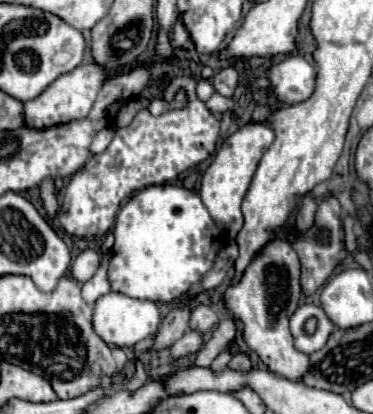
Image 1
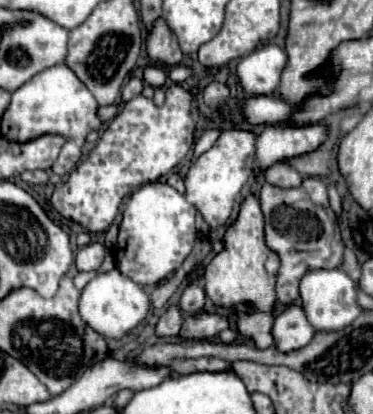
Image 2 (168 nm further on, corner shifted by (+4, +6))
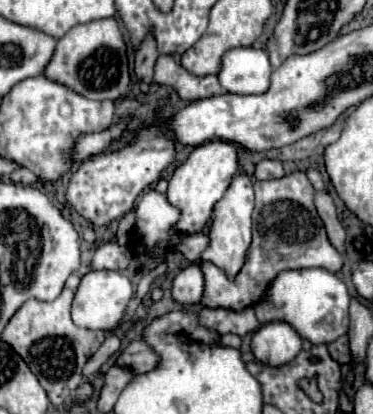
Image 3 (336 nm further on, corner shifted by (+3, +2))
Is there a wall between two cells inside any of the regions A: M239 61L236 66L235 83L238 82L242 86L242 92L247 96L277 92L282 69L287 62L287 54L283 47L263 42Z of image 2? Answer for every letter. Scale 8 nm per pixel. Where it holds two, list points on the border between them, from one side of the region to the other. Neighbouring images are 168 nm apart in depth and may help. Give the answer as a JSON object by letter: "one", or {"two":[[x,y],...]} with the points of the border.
{"A":"one"}

